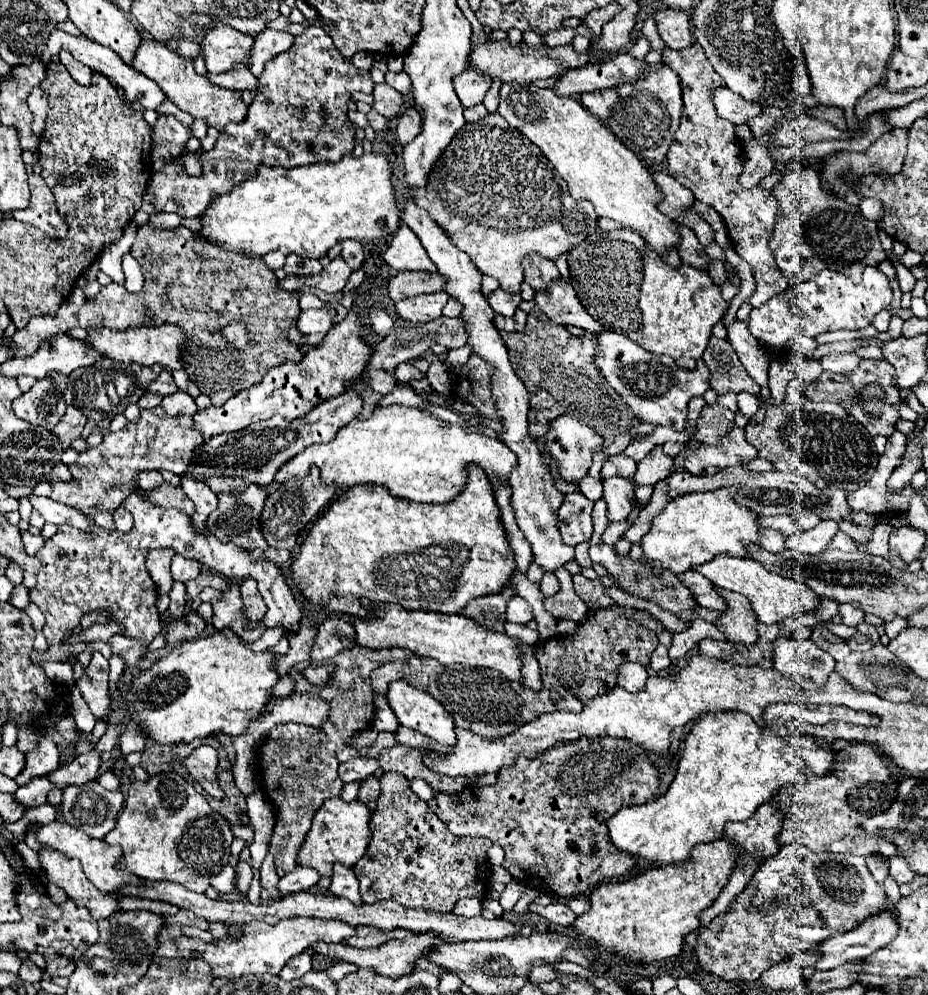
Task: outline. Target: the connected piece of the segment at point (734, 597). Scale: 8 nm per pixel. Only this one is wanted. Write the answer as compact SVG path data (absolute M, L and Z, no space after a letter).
M714 586L714 590L724 598L726 606L728 606L720 614L720 618L714 622L716 628L720 632L724 632L730 642L738 642L738 644L746 644L746 646L754 644L754 640L758 640L758 632L756 632L756 618L754 618L754 612L750 610L748 598L742 598L742 594L722 590L716 586Z

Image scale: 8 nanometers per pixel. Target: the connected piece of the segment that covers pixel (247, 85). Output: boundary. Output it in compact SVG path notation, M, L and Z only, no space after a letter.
M234 66L232 70L220 72L220 74L208 74L208 78L216 86L224 86L230 90L256 90L258 86L258 78L252 76L248 68L242 68L242 66Z

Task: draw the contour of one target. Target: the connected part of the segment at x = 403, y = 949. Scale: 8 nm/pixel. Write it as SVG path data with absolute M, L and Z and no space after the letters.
M412 934L412 936L402 938L402 940L388 940L386 944L376 946L376 948L354 948L354 946L348 946L348 944L326 944L326 942L318 942L318 944L312 946L312 950L316 954L330 956L332 960L352 962L352 964L358 964L360 968L374 968L374 972L382 974L382 976L400 978L404 974L410 974L412 972L412 964L420 956L426 956L428 950L432 950L432 946L438 946L438 944L440 942L438 942L438 938L434 934Z

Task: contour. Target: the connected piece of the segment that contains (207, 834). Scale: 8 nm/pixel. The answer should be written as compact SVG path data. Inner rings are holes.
M174 772L154 776L146 782L132 782L128 790L128 798L124 800L124 808L118 816L116 828L106 834L108 844L122 846L122 860L120 866L144 880L172 880L186 886L192 892L206 892L210 886L210 878L220 874L222 868L228 864L230 858L230 844L232 832L228 822L210 808L206 798L198 794L184 776Z

